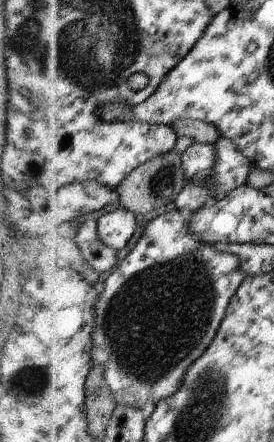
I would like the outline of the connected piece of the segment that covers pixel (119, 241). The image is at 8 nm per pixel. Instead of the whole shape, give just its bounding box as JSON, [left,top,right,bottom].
[99,207,138,253]

